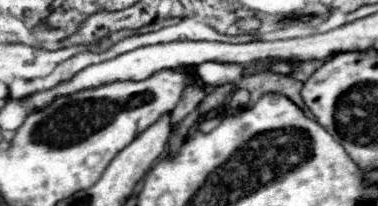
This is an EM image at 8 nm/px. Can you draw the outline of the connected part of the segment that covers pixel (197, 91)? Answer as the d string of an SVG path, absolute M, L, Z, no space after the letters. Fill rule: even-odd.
M198 80L198 86L196 88L186 88L184 90L184 96L182 100L178 102L178 106L172 110L170 114L170 122L172 122L172 128L176 128L204 98L204 90L202 90L202 80Z

